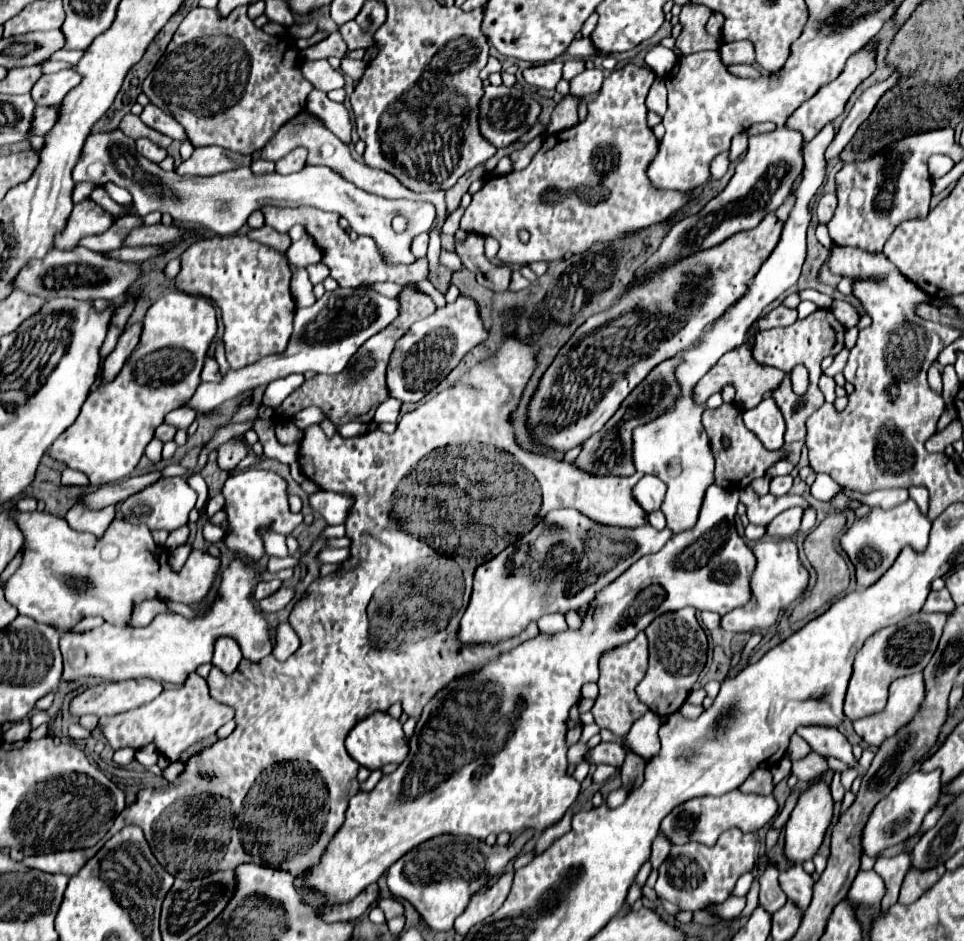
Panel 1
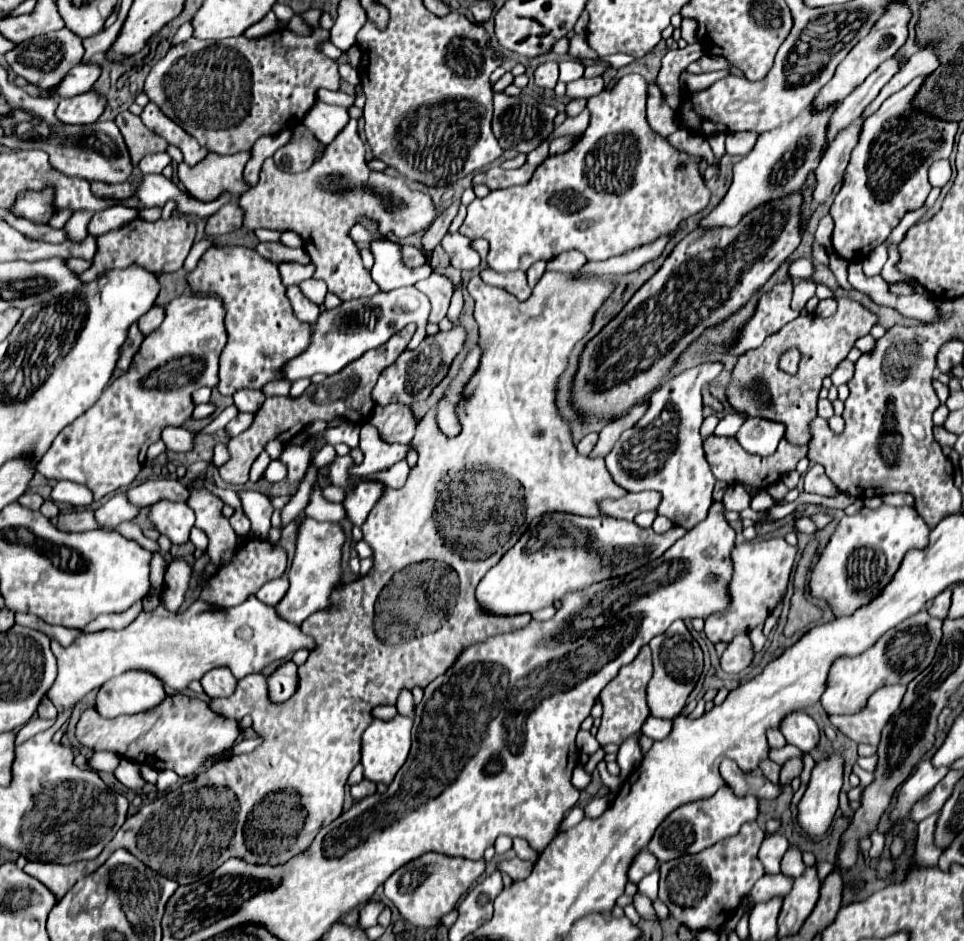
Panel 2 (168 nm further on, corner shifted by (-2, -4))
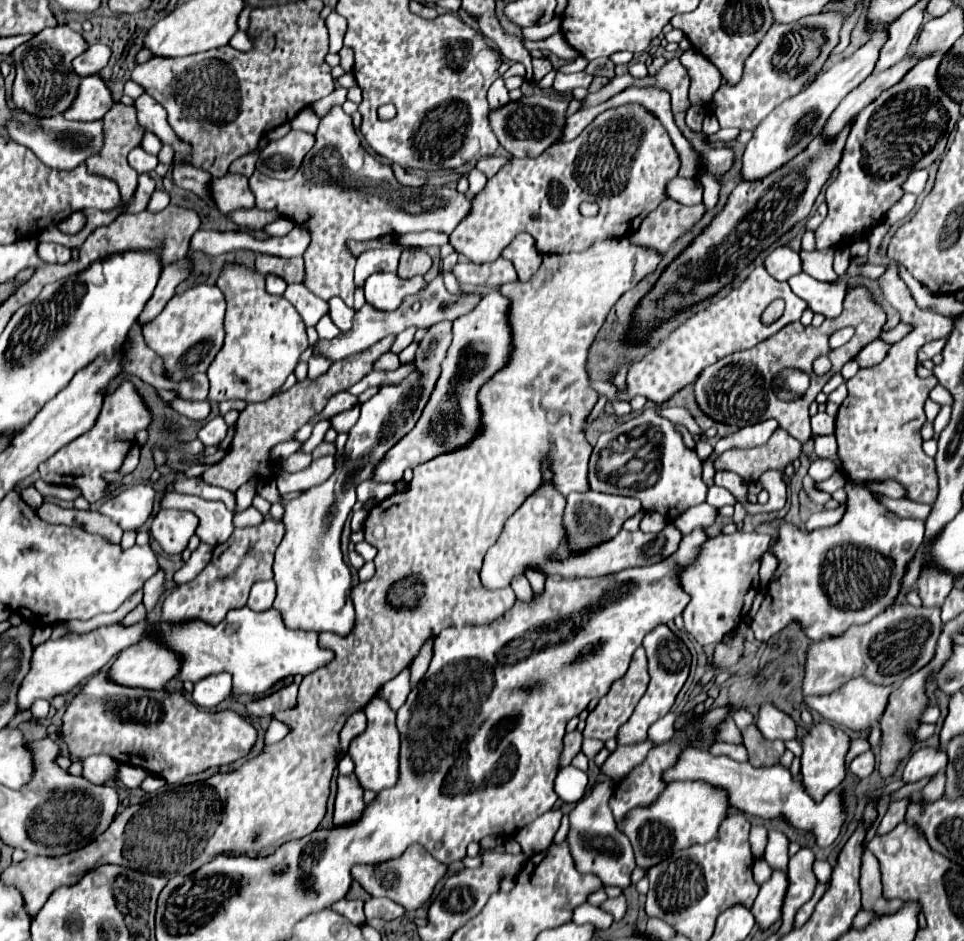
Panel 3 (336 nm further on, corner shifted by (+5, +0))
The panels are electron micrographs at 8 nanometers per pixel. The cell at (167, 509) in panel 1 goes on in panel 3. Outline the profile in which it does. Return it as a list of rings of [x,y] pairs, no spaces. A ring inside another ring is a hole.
[[[161,509],[153,519],[151,533],[165,553],[177,555],[187,549],[189,539],[195,535],[199,519],[189,511]]]

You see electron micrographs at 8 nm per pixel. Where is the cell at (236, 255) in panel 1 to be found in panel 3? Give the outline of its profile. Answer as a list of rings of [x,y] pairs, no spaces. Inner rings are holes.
[[[227,265],[217,281],[217,287],[223,291],[227,301],[227,313],[225,313],[227,335],[225,335],[223,349],[217,353],[217,357],[207,369],[207,375],[211,381],[209,399],[215,403],[221,403],[227,399],[243,399],[247,403],[267,401],[281,389],[285,379],[295,371],[301,353],[309,347],[305,325],[299,319],[295,307],[291,307],[291,303],[287,303],[281,295],[269,295],[265,291],[265,277],[259,275],[257,271],[251,271],[241,265]]]

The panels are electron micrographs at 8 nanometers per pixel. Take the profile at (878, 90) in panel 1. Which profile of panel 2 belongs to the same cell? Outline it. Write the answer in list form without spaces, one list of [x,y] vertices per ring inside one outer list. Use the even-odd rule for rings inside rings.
[[[924,47],[924,49],[918,49],[908,61],[906,65],[898,71],[898,75],[894,75],[894,79],[890,79],[890,83],[886,83],[886,87],[882,87],[882,91],[878,93],[878,97],[866,107],[866,111],[862,113],[862,119],[866,119],[870,113],[874,113],[882,101],[886,97],[890,97],[892,93],[900,91],[906,83],[910,83],[914,77],[918,75],[930,75],[934,69],[938,67],[938,57],[934,53],[934,47]]]

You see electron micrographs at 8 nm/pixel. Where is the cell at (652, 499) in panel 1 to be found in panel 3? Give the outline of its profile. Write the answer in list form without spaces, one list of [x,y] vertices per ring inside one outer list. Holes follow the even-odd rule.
[[[585,491],[585,493],[569,493],[567,495],[567,505],[563,513],[563,529],[565,529],[565,539],[563,547],[559,551],[551,553],[551,559],[569,559],[577,551],[589,551],[591,547],[599,547],[599,543],[607,543],[607,539],[613,539],[619,531],[621,525],[637,515],[641,511],[641,503],[633,497],[621,497],[621,495],[607,495],[607,493],[595,493],[595,491]]]

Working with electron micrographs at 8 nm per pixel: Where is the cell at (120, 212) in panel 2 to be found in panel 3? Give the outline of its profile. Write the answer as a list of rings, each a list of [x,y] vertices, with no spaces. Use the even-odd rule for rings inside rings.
[[[75,213],[75,215],[69,215],[63,223],[59,223],[57,227],[59,227],[59,231],[61,233],[77,233],[77,231],[81,231],[81,227],[85,225],[85,219],[83,219],[83,213]]]

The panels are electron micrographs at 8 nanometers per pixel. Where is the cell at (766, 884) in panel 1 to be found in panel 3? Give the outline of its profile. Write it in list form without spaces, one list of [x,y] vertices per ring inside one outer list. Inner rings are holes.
[[[753,825],[751,831],[749,831],[749,843],[751,843],[753,857],[755,859],[763,857],[763,849],[765,849],[765,843],[767,843],[767,829],[759,827],[759,825]]]

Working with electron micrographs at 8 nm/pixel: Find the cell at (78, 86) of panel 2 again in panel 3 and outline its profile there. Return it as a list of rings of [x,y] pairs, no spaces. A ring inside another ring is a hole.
[[[101,43],[91,45],[83,55],[79,55],[73,61],[73,67],[79,77],[87,77],[87,75],[99,73],[107,65],[109,57],[111,57],[111,49],[107,45],[101,45]]]

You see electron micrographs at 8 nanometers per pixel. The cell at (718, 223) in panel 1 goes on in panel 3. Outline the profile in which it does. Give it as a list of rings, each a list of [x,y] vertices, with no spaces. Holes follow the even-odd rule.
[[[887,29],[875,31],[873,37],[865,45],[861,45],[851,57],[831,65],[805,91],[801,91],[799,95],[795,95],[795,97],[783,101],[779,107],[775,107],[775,111],[771,111],[771,115],[767,115],[767,119],[763,119],[763,123],[759,123],[759,127],[753,133],[753,139],[747,143],[747,149],[743,155],[741,177],[743,179],[761,179],[763,175],[769,175],[771,171],[779,169],[789,159],[799,155],[809,145],[809,141],[823,129],[827,115],[831,115],[831,111],[835,111],[835,107],[845,99],[847,93],[851,93],[867,75],[871,75],[871,71],[875,69],[875,63],[879,59],[879,51],[881,51],[883,43],[887,41],[887,35],[889,35]]]

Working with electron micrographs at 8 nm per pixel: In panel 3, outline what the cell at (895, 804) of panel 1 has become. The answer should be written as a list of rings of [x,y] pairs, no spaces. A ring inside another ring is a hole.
[[[921,747],[911,755],[911,759],[905,765],[903,771],[903,781],[905,783],[915,783],[923,777],[935,775],[937,771],[945,769],[947,765],[947,755],[943,749],[931,749],[931,747]]]

